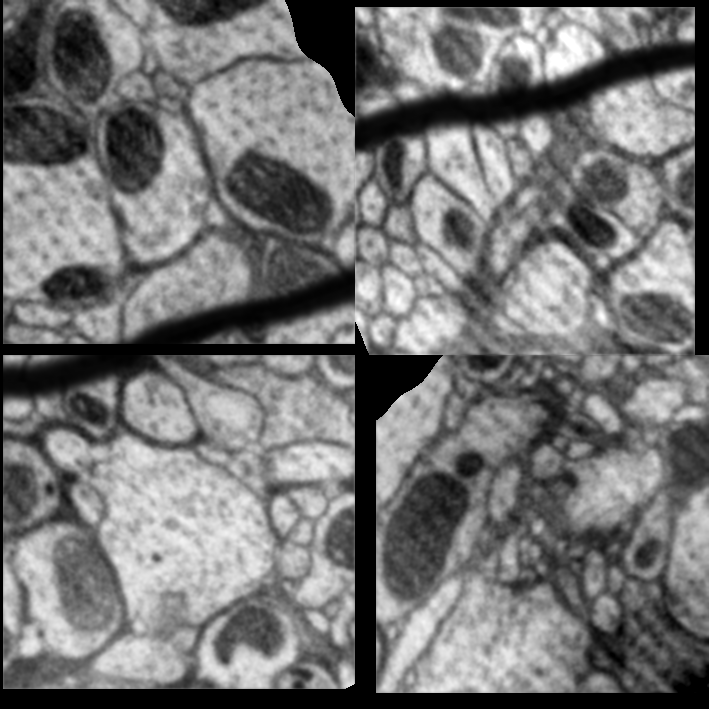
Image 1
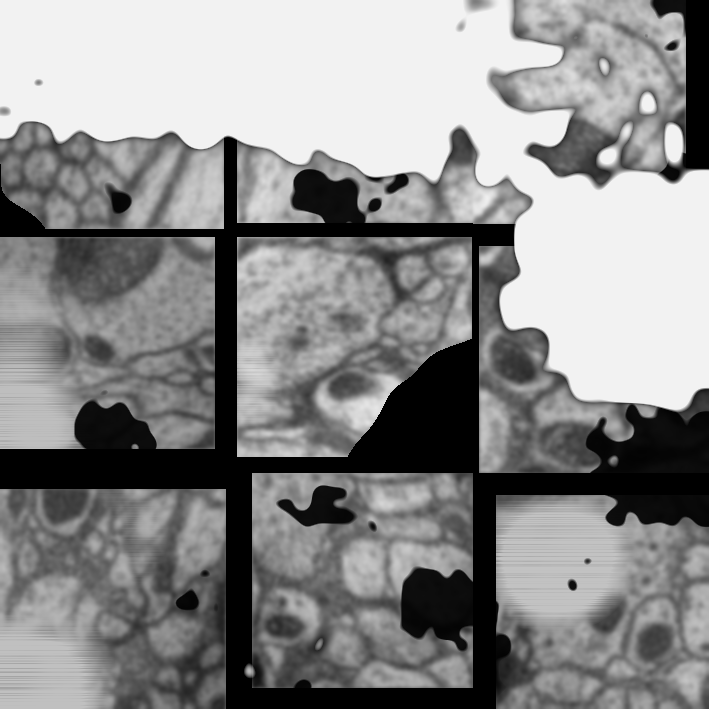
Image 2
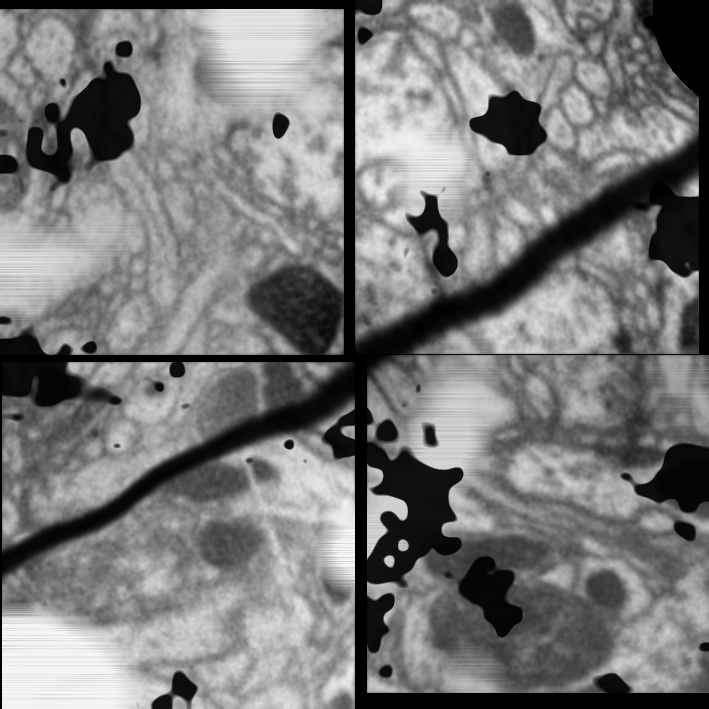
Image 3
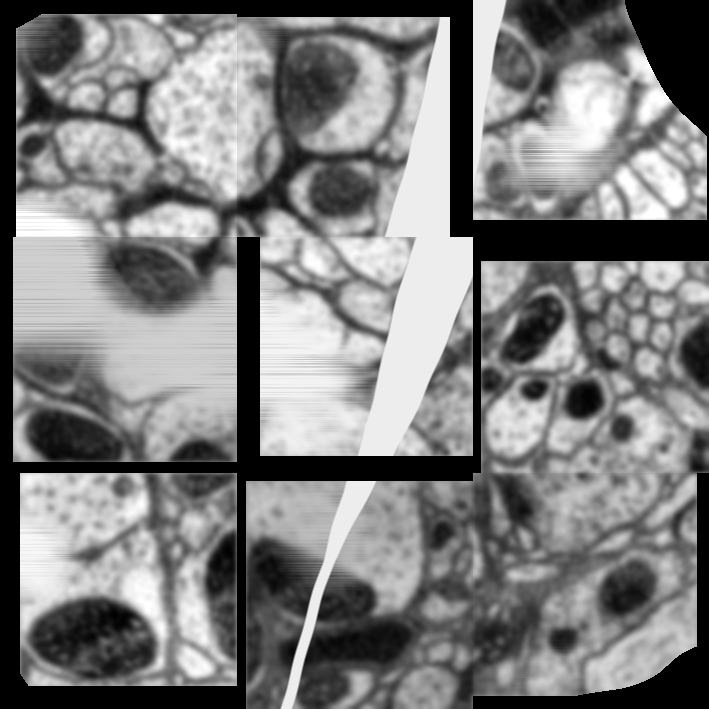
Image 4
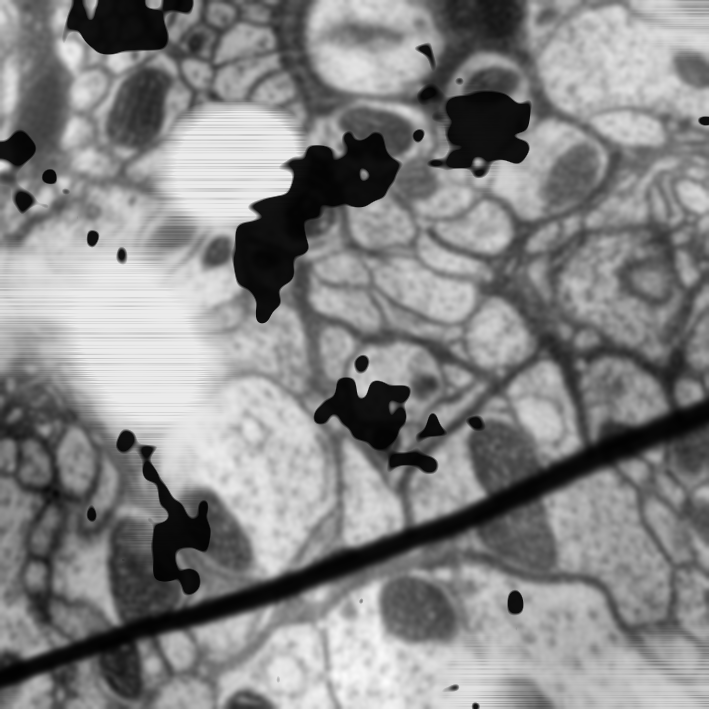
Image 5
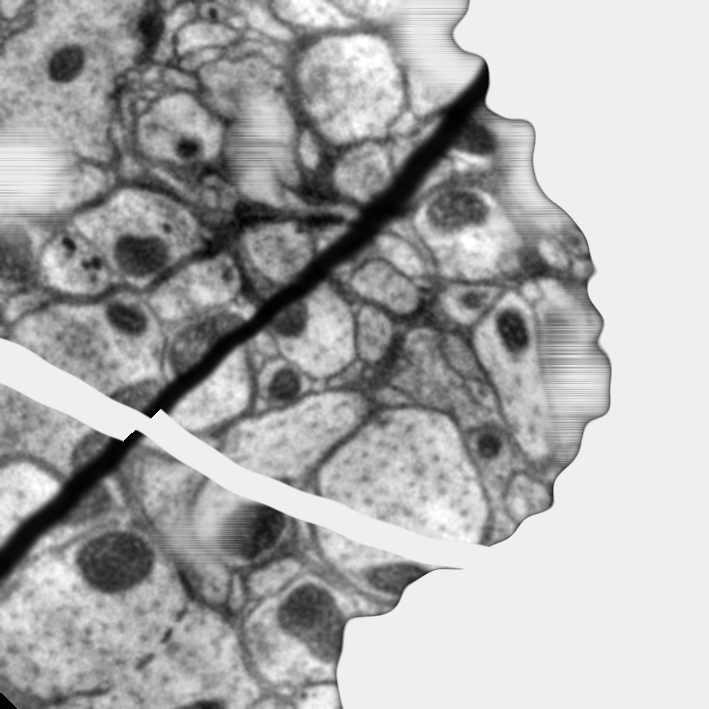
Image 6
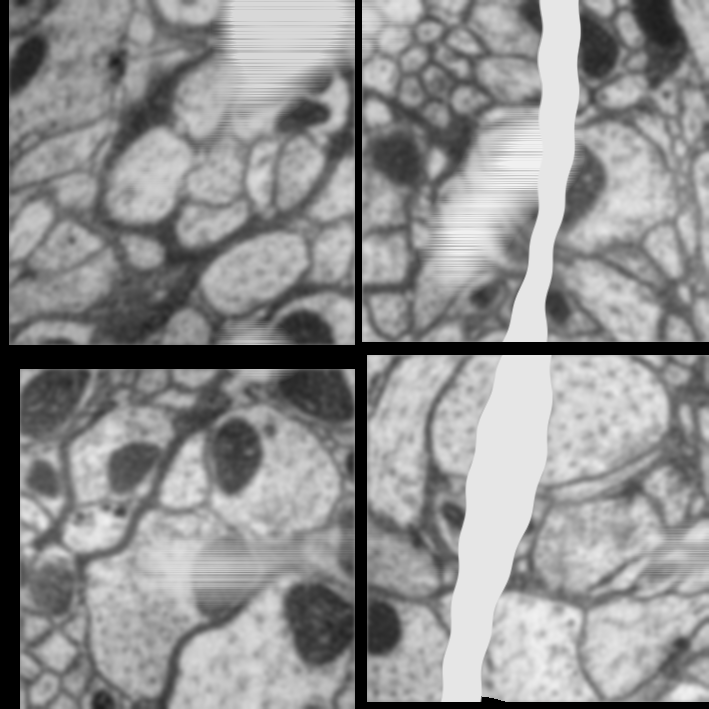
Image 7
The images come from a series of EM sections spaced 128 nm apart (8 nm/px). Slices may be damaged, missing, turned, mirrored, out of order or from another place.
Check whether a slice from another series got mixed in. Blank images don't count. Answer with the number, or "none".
3

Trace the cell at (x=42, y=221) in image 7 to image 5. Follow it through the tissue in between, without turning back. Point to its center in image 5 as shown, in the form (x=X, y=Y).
(x=693, y=198)

